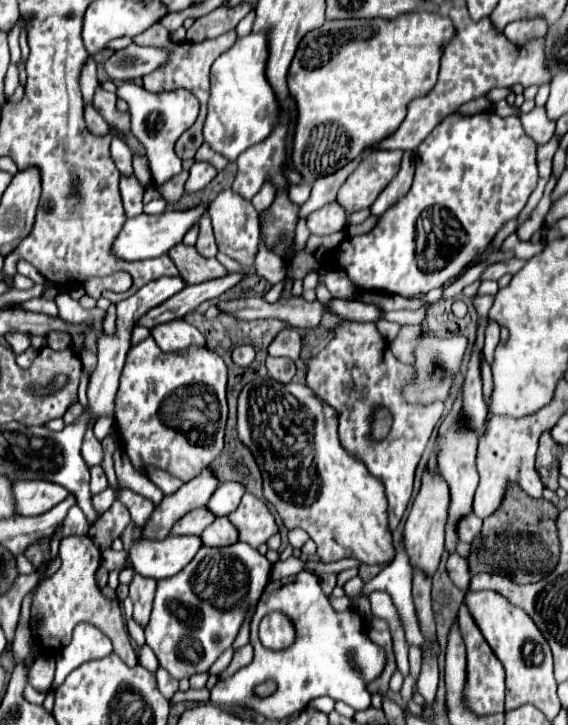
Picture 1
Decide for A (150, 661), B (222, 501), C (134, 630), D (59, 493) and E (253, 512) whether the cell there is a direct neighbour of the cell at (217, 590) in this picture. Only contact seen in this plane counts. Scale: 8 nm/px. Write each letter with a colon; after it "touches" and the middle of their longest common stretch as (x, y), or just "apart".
A: touches (154, 653)
B: apart
C: touches (144, 635)
D: apart
E: touches (248, 544)

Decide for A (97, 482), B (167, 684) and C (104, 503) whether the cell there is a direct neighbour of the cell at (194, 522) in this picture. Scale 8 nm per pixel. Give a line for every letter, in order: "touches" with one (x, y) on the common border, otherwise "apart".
A: apart
B: apart
C: apart

